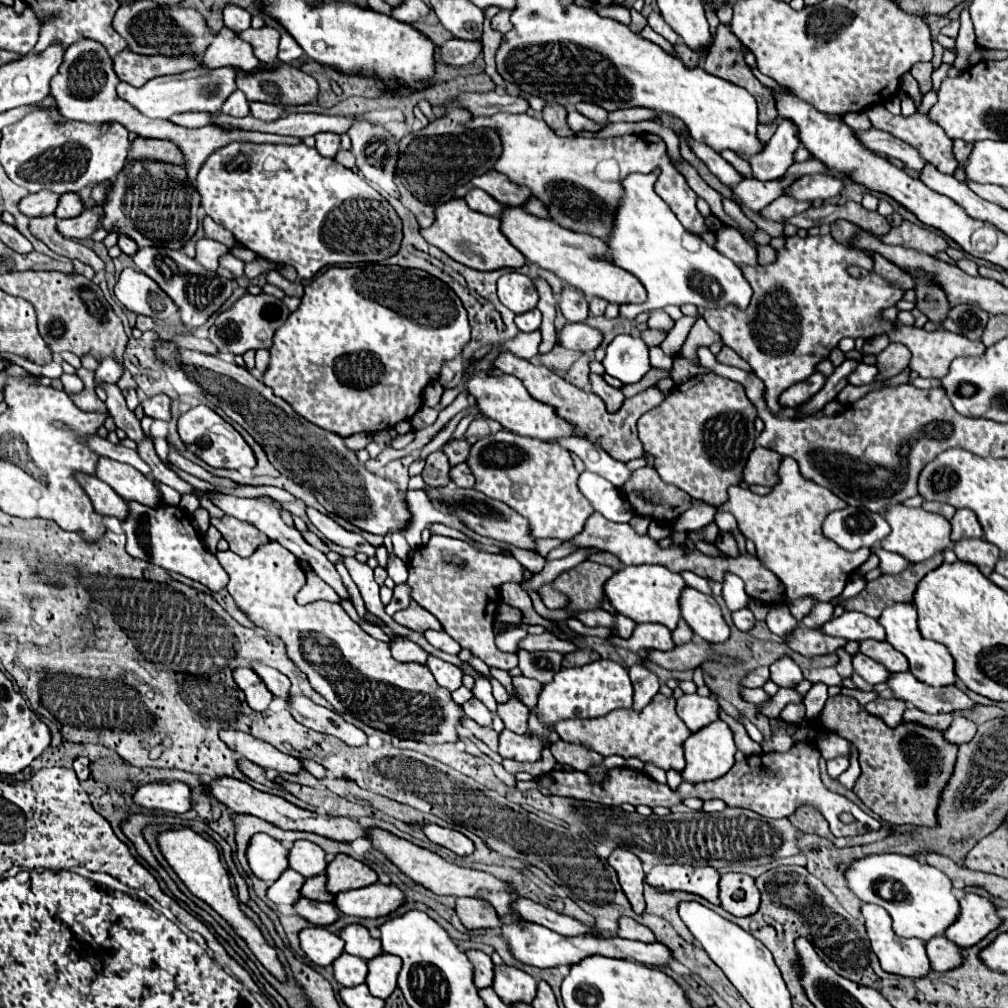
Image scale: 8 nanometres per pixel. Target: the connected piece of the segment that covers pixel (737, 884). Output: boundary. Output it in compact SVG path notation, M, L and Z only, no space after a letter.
M725 873L719 881L721 907L735 917L749 917L759 911L761 895L753 877L743 873Z

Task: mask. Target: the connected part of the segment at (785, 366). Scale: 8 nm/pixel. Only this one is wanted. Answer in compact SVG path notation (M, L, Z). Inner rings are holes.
M829 233L805 239L799 235L787 237L785 245L777 249L775 263L739 265L739 269L753 289L749 307L741 311L735 305L727 305L725 309L703 311L703 319L765 383L765 401L771 411L781 411L775 399L787 387L811 377L817 371L817 363L827 359L843 337L871 339L887 333L891 343L903 343L911 351L911 371L919 373L919 377L935 379L949 373L949 365L955 357L981 355L985 351L981 341L969 341L967 337L955 335L947 329L929 333L915 325L903 325L899 319L883 319L881 311L897 305L905 291L873 271L873 257L837 243ZM851 265L869 273L863 277L851 277L847 273Z

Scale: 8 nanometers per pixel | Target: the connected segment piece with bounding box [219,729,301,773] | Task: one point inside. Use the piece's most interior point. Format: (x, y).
(261, 753)

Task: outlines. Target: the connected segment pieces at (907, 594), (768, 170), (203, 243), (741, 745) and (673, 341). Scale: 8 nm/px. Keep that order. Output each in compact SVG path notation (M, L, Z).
M935 553L923 563L909 565L899 575L881 575L867 583L867 587L853 599L839 601L845 611L859 611L873 619L879 619L881 611L891 603L913 603L913 595L919 579L943 563L943 553Z
M781 121L777 131L775 131L775 135L765 143L765 147L759 153L755 153L755 155L741 155L741 153L737 153L737 155L751 165L753 179L757 179L757 181L775 181L775 179L783 177L785 171L791 167L793 153L797 151L797 147L799 147L799 139L795 135L795 125Z
M203 237L201 241L197 241L197 257L195 257L195 261L199 261L203 267L215 271L217 265L219 265L219 257L229 253L229 251L231 249L225 247L223 243L219 243L215 239L209 239L209 237Z
M719 709L719 719L726 722L734 733L734 740L738 750L741 750L746 756L759 754L762 749L760 744L753 741L747 734L742 724L737 722L731 715L728 715Z
M683 316L677 320L675 326L668 333L664 341L660 344L660 348L665 354L675 357L683 345L692 325L696 322L697 318L693 316Z

